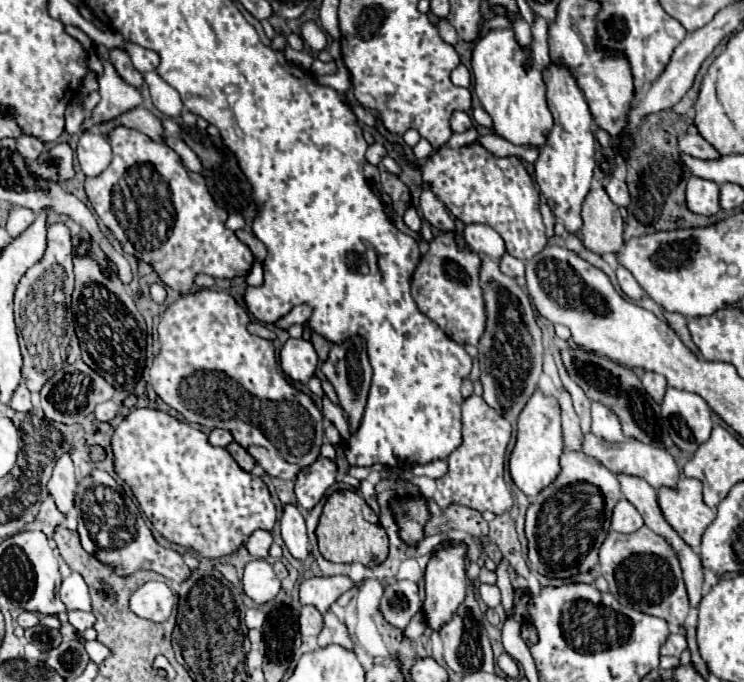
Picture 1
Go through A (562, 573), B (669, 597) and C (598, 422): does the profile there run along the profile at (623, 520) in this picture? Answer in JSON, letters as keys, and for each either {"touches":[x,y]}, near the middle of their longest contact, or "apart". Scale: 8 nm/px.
{"A":{"touches":[612,513]},"B":{"touches":[627,533]},"C":"apart"}

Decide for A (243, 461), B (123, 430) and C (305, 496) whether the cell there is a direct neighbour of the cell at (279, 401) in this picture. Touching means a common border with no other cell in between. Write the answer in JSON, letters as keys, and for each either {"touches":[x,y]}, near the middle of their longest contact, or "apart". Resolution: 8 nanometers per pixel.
{"A":{"touches":[246,451]},"B":{"touches":[195,425]},"C":{"touches":[305,467]}}

